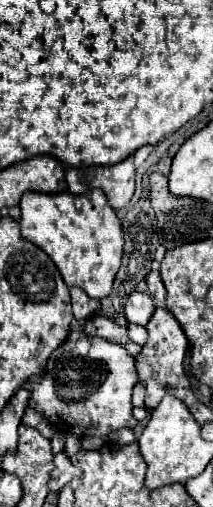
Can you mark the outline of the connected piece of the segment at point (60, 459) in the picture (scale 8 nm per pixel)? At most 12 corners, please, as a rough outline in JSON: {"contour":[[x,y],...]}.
{"contour":[[64,452],[54,456],[50,490],[60,490],[80,470]]}

